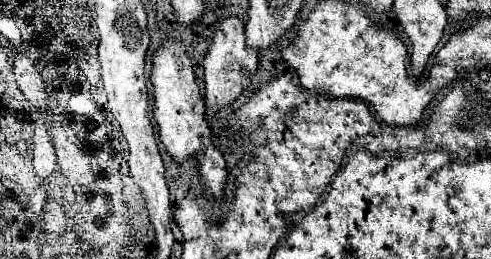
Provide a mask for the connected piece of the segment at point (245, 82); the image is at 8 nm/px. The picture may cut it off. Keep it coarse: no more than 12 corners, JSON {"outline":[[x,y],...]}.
{"outline":[[244,23],[210,25],[206,115],[232,103],[258,69]]}

